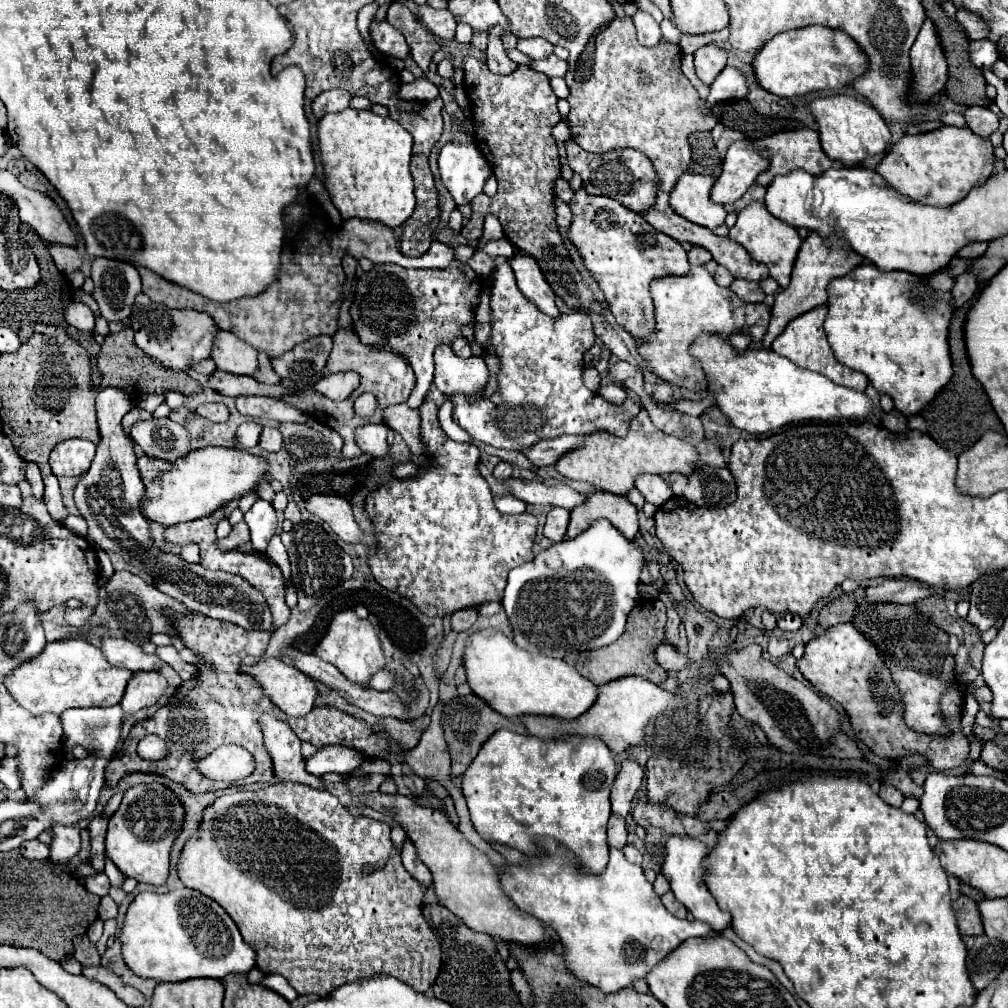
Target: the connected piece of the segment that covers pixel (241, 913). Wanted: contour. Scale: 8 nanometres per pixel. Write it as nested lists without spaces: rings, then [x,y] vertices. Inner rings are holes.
[[[280,782],[280,784],[272,784],[272,786],[266,786],[256,792],[240,790],[234,794],[216,798],[208,808],[202,810],[200,826],[184,844],[176,868],[178,868],[180,880],[186,888],[192,888],[192,890],[198,890],[198,892],[210,896],[230,914],[230,918],[240,928],[242,938],[256,950],[256,966],[266,974],[282,974],[298,994],[316,994],[316,996],[324,998],[334,988],[338,988],[346,982],[350,984],[350,982],[356,982],[356,980],[362,980],[362,978],[368,978],[374,974],[390,974],[390,976],[402,980],[404,984],[408,984],[410,988],[414,988],[416,992],[426,992],[434,984],[434,980],[440,972],[440,956],[442,956],[440,942],[434,936],[428,922],[424,920],[422,908],[420,908],[426,888],[422,884],[418,884],[402,866],[402,860],[394,852],[394,846],[390,842],[390,826],[384,822],[364,818],[364,816],[358,816],[358,818],[350,816],[348,810],[338,802],[338,798],[326,790],[316,790],[316,788],[310,788],[308,784]],[[378,862],[384,862],[384,866],[374,870],[372,874],[364,874],[360,870],[364,864],[378,864]]]

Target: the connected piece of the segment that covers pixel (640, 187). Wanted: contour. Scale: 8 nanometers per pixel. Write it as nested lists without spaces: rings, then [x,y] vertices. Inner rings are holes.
[[[566,140],[566,158],[568,166],[582,178],[584,190],[590,194],[602,194],[618,200],[626,208],[634,212],[646,212],[652,206],[652,200],[656,200],[656,172],[650,164],[650,160],[632,148],[624,150],[612,150],[612,152],[602,152],[602,154],[588,154],[584,152],[574,140]]]

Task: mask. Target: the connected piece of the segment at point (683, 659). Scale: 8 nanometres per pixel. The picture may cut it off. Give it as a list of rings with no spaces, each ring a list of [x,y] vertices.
[[[660,644],[660,646],[656,646],[654,654],[656,654],[656,662],[658,662],[664,670],[674,670],[674,672],[678,672],[678,670],[686,668],[688,662],[690,662],[688,656],[684,656],[684,654],[678,652],[676,648],[672,648],[670,644]]]

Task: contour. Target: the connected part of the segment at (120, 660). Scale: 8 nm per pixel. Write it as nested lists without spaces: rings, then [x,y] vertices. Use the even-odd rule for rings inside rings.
[[[104,636],[100,640],[100,650],[104,652],[104,658],[118,668],[126,668],[130,672],[148,672],[158,670],[162,666],[160,658],[156,654],[144,654],[140,646],[132,644],[126,638],[112,638]]]

